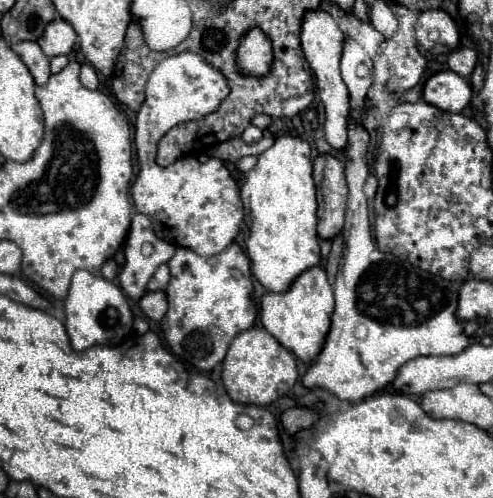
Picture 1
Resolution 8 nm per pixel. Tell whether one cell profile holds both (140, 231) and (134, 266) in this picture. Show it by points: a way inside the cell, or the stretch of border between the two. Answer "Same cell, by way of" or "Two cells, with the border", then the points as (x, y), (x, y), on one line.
Same cell, by way of (138, 255)

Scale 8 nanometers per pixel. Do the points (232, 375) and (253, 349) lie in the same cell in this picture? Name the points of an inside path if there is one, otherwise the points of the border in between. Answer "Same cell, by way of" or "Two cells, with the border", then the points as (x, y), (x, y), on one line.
Same cell, by way of (229, 356)

